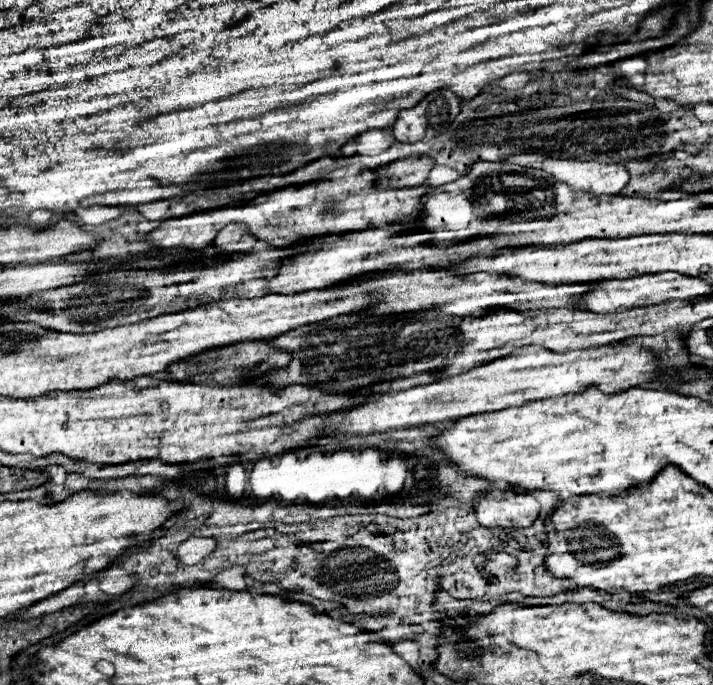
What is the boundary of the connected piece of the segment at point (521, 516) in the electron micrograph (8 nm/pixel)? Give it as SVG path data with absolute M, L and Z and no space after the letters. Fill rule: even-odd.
M496 489L475 498L474 511L478 522L486 528L524 528L538 516L540 504L530 494Z

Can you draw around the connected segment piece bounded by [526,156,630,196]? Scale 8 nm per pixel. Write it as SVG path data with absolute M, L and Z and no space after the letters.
M532 156L528 164L532 168L542 168L556 180L568 184L572 190L584 190L592 196L620 194L628 184L630 176L622 164L602 164L602 162L580 162L580 160L558 160L546 156Z

